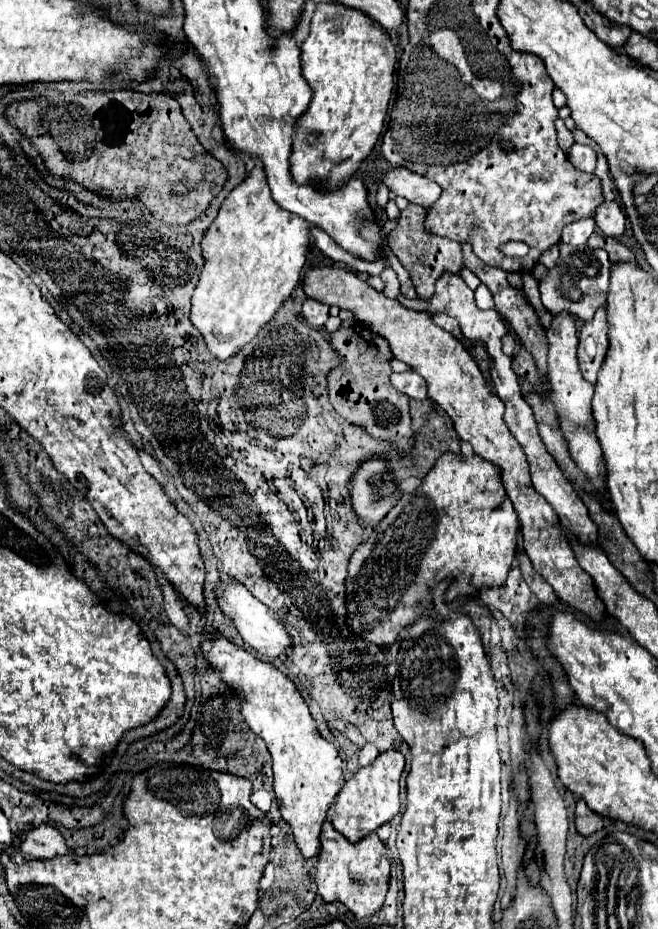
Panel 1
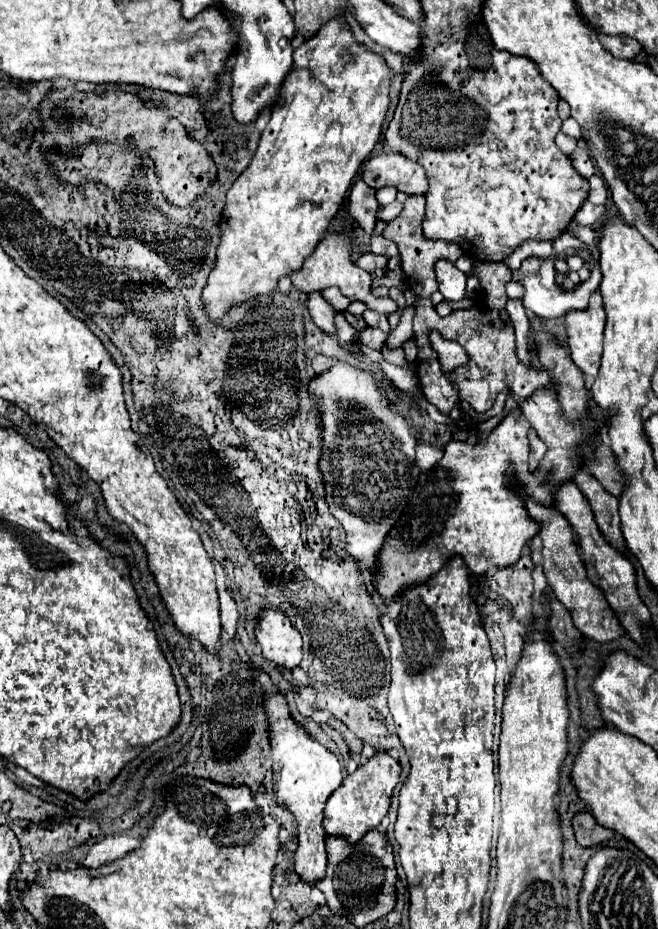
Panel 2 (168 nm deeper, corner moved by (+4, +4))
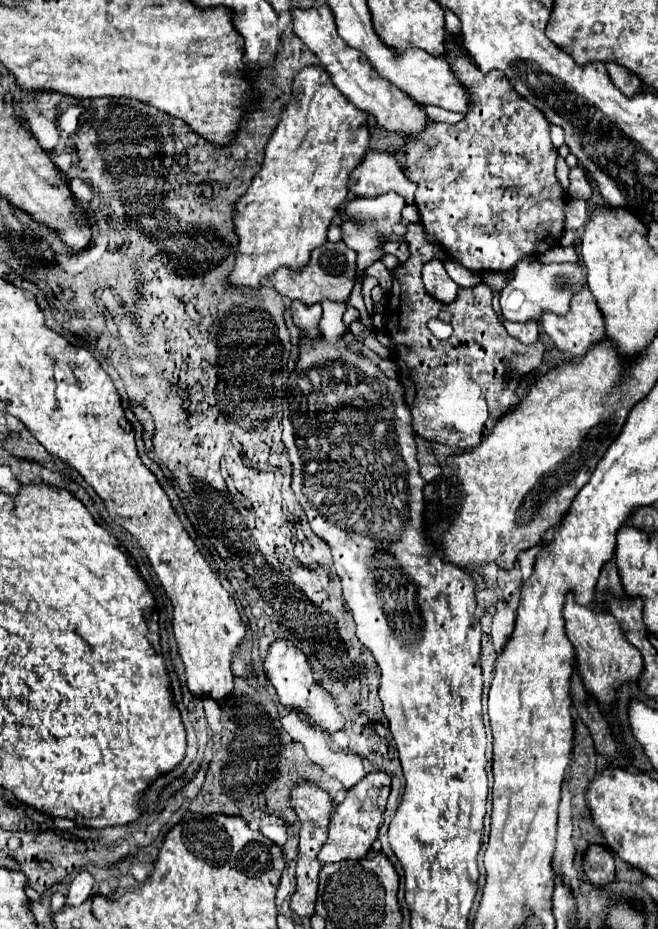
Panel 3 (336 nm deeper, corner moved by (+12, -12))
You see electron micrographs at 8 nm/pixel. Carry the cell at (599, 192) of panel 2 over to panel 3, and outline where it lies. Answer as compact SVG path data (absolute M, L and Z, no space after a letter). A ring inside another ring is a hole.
M570 200L566 210L566 228L576 230L586 222L588 216L588 202L586 200Z

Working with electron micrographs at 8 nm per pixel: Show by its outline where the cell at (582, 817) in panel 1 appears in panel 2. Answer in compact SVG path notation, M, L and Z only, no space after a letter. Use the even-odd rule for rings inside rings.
M580 812L574 816L572 820L572 828L574 828L574 834L576 834L576 842L584 848L592 848L592 846L600 846L608 840L614 838L614 832L612 830L606 830L602 828L594 816L590 812Z

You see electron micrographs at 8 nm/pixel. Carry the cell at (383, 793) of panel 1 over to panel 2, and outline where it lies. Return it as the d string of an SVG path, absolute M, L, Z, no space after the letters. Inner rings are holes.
M376 754L366 764L358 766L354 774L344 778L342 786L330 796L324 810L324 830L328 836L344 836L350 844L360 842L360 838L376 828L388 814L392 790L398 784L400 764L388 754Z

